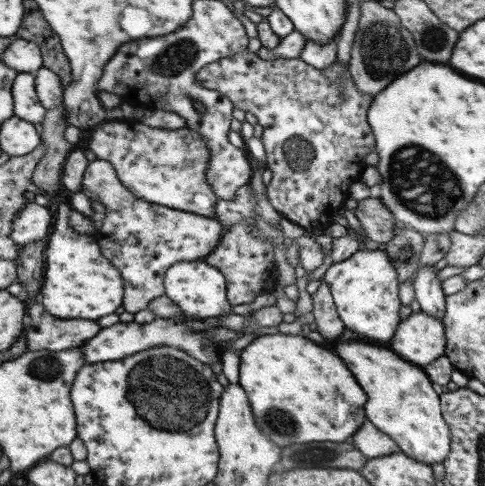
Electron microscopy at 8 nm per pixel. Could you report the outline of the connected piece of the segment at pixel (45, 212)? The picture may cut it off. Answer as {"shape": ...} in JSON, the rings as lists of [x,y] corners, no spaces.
{"shape":[[[35,202],[26,203],[12,222],[10,239],[17,244],[29,245],[41,238],[48,238],[51,222],[50,207]]]}

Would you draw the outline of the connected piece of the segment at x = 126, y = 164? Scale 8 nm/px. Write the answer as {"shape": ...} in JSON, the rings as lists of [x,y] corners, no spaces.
{"shape":[[[105,120],[100,127],[93,129],[91,138],[90,151],[97,159],[108,161],[119,181],[138,198],[216,219],[219,198],[205,177],[210,149],[195,130],[188,127],[164,130],[134,120]]]}

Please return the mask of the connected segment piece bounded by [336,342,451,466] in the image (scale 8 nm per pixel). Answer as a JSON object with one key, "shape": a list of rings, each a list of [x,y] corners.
{"shape":[[[340,342],[336,346],[336,354],[342,360],[346,360],[346,366],[352,370],[352,374],[360,382],[362,390],[368,394],[366,416],[376,428],[380,428],[384,434],[396,441],[396,444],[404,454],[420,462],[431,466],[436,464],[436,462],[443,463],[447,459],[451,447],[450,429],[441,411],[439,394],[434,391],[433,382],[427,377],[421,367],[402,360],[400,356],[396,356],[395,352],[390,352],[386,348],[364,344],[364,342]]]}

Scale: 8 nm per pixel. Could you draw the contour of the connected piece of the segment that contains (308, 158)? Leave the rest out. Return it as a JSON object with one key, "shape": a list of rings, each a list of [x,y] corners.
{"shape":[[[245,50],[197,70],[196,83],[204,89],[224,94],[232,101],[234,109],[251,112],[263,126],[261,142],[266,154],[265,167],[272,171],[267,196],[282,218],[306,230],[331,224],[349,198],[350,185],[360,180],[366,156],[375,148],[375,133],[367,122],[373,97],[356,90],[349,67],[336,59],[328,68],[320,70],[299,57],[264,60],[257,53]]]}

